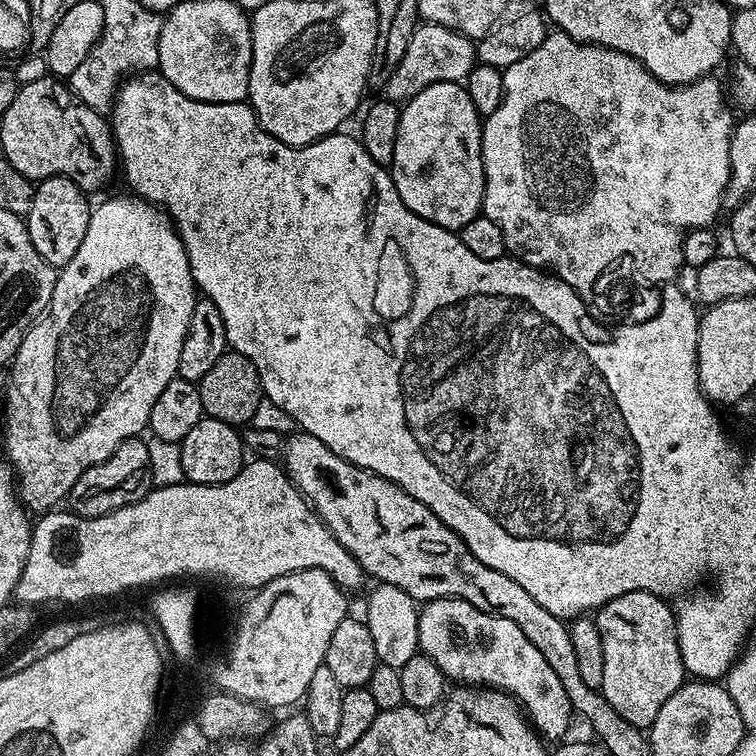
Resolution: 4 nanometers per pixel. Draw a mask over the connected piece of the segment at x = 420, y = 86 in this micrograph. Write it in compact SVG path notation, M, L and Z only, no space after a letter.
M421 23L410 38L410 46L406 46L406 54L402 54L402 62L398 62L398 70L390 74L387 99L407 102L431 84L458 84L467 81L470 70L478 63L476 47L473 37L463 36L461 32L455 32L446 26Z

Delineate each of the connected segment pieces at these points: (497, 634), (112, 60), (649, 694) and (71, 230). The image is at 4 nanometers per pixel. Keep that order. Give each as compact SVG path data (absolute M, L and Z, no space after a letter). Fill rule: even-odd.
M454 598L427 601L419 613L419 651L429 656L449 681L507 692L545 741L564 738L559 736L566 735L574 721L572 703L566 698L566 690L562 690L562 682L558 682L558 674L550 670L550 662L542 658L542 650L510 618L486 614L478 606Z
M140 5L140 12L128 12L126 16L122 14L122 18L126 22L126 28L110 28L108 16L103 16L103 30L97 44L82 64L76 66L68 77L68 85L72 93L84 103L91 101L92 97L89 96L91 93L96 98L115 99L122 77L125 74L131 73L133 70L141 72L157 67L157 46L163 17L159 13L152 12ZM128 16L132 18L130 24L128 24Z
M627 592L607 600L595 613L602 638L602 686L606 702L636 728L651 729L662 702L686 682L676 633L676 614L665 597L649 592Z
M51 176L41 180L35 185L35 190L36 193L26 217L30 242L34 242L34 250L38 250L38 254L42 254L42 258L47 264L59 270L70 262L70 258L74 258L74 254L78 254L78 246L82 246L82 238L86 238L86 226L90 226L93 205L88 204L89 197L84 191L65 176Z

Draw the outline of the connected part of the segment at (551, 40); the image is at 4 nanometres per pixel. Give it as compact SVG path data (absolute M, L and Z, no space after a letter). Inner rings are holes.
M552 30L536 50L531 50L524 58L514 62L504 73L504 97L502 106L494 110L482 124L482 162L484 163L484 206L483 215L495 222L504 235L504 247L515 259L524 261L532 268L539 268L556 279L566 282L575 292L588 288L588 280L620 252L632 252L640 256L644 272L656 276L661 286L675 281L680 268L685 267L682 258L684 233L692 228L706 228L715 225L716 215L722 212L722 201L726 182L730 178L730 142L734 119L720 84L711 75L702 76L693 84L673 86L663 84L640 60L630 54L603 48L597 44L583 44L565 32Z

